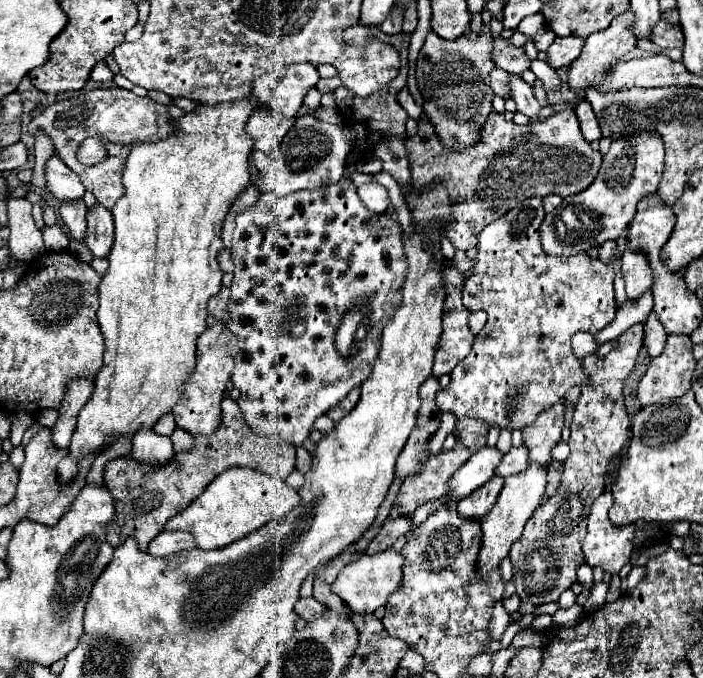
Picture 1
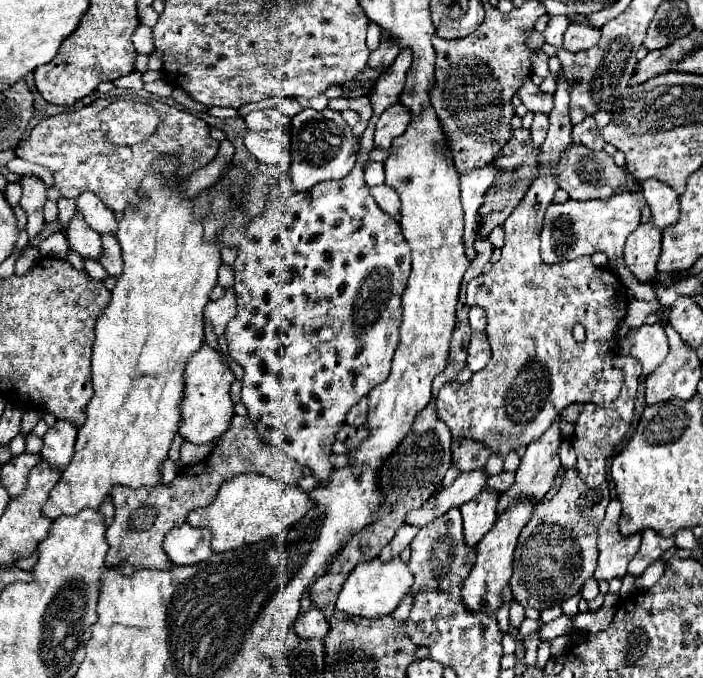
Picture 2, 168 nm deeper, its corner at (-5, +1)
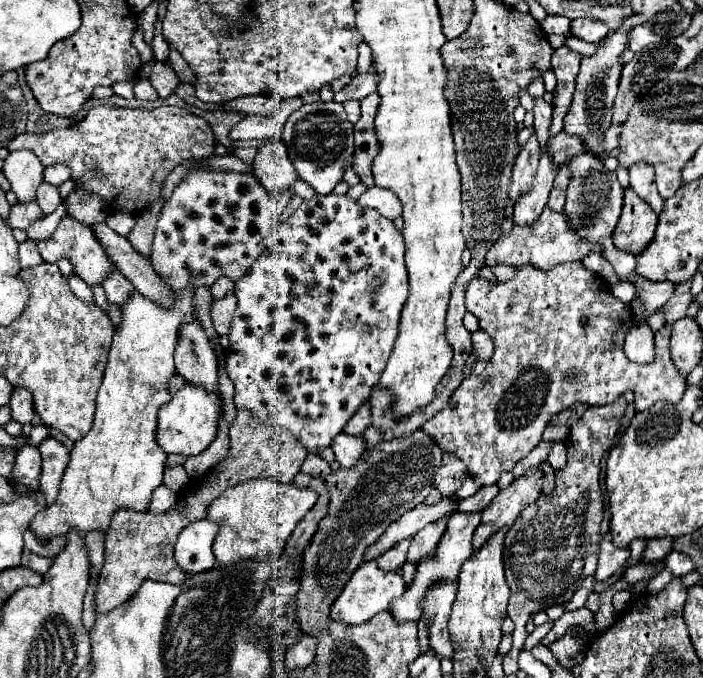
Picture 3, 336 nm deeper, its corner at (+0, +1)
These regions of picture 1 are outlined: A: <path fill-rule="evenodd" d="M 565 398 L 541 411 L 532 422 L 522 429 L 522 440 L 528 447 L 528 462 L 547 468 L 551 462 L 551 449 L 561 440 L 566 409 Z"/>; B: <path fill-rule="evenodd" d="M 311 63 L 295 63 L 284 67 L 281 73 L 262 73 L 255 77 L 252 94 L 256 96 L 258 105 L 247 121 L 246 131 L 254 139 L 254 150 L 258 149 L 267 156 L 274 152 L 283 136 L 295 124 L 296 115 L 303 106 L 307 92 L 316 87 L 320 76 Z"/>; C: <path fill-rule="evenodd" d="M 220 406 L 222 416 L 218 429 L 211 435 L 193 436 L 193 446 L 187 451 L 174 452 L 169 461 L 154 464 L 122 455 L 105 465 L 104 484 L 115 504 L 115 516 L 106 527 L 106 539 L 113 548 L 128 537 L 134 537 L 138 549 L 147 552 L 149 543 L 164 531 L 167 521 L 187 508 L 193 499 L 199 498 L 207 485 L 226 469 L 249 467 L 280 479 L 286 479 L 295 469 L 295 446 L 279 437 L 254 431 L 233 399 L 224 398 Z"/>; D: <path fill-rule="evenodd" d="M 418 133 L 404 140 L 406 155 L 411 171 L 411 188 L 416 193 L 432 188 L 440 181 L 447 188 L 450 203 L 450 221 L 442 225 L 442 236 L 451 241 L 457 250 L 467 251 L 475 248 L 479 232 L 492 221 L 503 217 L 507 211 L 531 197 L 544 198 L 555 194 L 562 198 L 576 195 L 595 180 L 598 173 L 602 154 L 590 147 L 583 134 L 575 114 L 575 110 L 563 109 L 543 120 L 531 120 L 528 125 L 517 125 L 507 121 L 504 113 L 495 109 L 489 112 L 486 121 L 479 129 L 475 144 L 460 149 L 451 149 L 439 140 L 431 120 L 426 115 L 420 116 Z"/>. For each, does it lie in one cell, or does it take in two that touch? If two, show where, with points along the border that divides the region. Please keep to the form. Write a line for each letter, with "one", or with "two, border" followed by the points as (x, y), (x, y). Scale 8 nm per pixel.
A: one
B: two, border (258, 105), (265, 105), (272, 112), (280, 116), (295, 118)
C: one
D: one

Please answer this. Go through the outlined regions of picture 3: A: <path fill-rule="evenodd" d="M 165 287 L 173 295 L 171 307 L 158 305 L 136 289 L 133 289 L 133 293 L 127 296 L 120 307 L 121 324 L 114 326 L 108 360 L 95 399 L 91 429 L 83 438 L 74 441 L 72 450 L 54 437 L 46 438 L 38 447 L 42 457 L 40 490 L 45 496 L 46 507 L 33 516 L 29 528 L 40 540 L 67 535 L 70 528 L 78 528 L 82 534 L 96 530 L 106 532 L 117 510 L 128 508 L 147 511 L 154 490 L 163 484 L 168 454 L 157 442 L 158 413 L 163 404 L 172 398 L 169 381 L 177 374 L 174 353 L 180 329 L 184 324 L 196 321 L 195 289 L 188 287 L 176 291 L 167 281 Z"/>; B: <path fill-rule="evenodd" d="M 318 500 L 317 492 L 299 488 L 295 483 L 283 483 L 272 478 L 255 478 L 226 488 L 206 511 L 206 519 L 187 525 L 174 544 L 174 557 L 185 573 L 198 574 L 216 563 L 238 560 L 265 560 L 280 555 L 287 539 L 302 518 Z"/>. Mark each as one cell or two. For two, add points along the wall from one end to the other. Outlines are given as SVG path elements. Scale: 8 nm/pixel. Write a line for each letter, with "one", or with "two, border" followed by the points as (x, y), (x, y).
A: two, border (70, 450), (68, 462), (59, 482), (58, 493), (53, 501), (46, 505)
B: two, border (206, 519), (210, 519), (217, 526), (216, 536), (211, 544), (216, 562)

